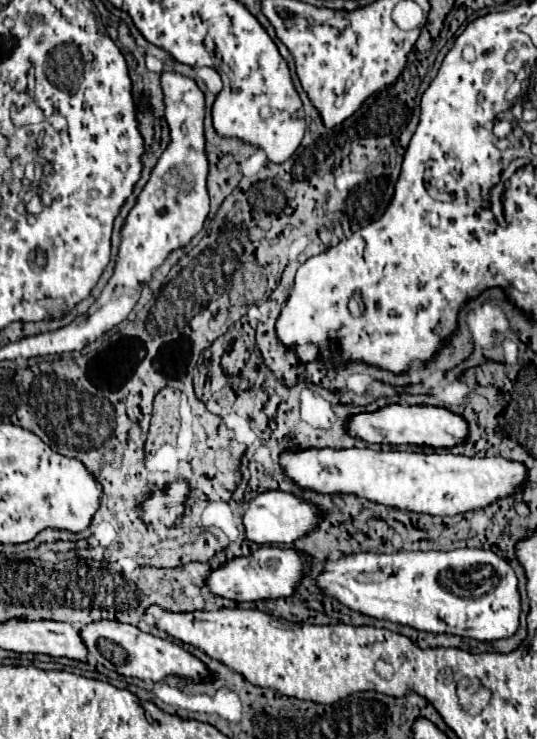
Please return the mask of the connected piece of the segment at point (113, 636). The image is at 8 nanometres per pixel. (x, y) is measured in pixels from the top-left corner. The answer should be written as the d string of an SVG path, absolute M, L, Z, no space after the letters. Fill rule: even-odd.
M102 621L102 623L88 623L86 627L80 629L80 635L82 635L82 643L86 643L88 647L88 655L94 657L94 659L100 659L106 667L110 665L110 661L106 661L96 643L100 637L104 639L110 639L114 641L118 647L122 647L126 651L126 659L122 665L114 665L112 667L120 673L120 675L126 675L126 677L138 677L142 681L150 679L150 681L162 681L166 675L180 675L180 677L188 677L188 679L194 679L194 681L200 681L200 679L206 679L208 673L206 673L206 665L196 659L194 655L190 655L188 651L184 651L180 645L172 643L172 641L166 641L166 639L160 639L160 637L154 637L154 635L148 635L148 633L142 633L138 627L132 627L132 625L126 625L126 623L114 623L114 621Z

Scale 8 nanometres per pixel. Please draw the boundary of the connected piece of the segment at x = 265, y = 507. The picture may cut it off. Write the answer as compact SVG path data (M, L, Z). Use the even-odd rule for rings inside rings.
M268 491L268 493L256 495L248 503L248 509L242 515L246 539L252 543L258 543L258 545L292 543L292 541L304 537L306 533L310 533L312 529L316 529L318 521L320 521L320 515L312 503L298 499L292 493L282 493L282 491Z

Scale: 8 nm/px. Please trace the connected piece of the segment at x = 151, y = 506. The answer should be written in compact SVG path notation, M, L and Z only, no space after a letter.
M174 481L168 485L166 493L154 493L148 497L148 501L142 505L142 519L146 523L160 521L166 527L174 525L176 519L184 513L186 507L186 495L188 487L184 481Z

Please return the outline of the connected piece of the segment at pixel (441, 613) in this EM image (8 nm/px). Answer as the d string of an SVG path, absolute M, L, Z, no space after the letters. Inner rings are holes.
M454 549L454 551L400 551L400 553L350 553L338 559L326 559L324 571L316 579L318 589L338 599L352 611L408 625L430 633L450 633L472 637L478 641L494 641L512 637L518 629L520 595L518 581L510 565L492 551L484 549Z

